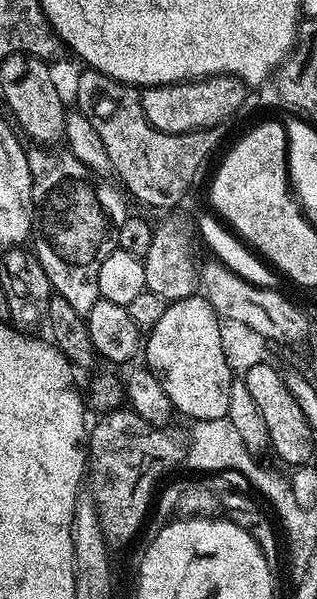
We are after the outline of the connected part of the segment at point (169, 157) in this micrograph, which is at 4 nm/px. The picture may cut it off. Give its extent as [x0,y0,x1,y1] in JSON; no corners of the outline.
[75,68,223,209]

